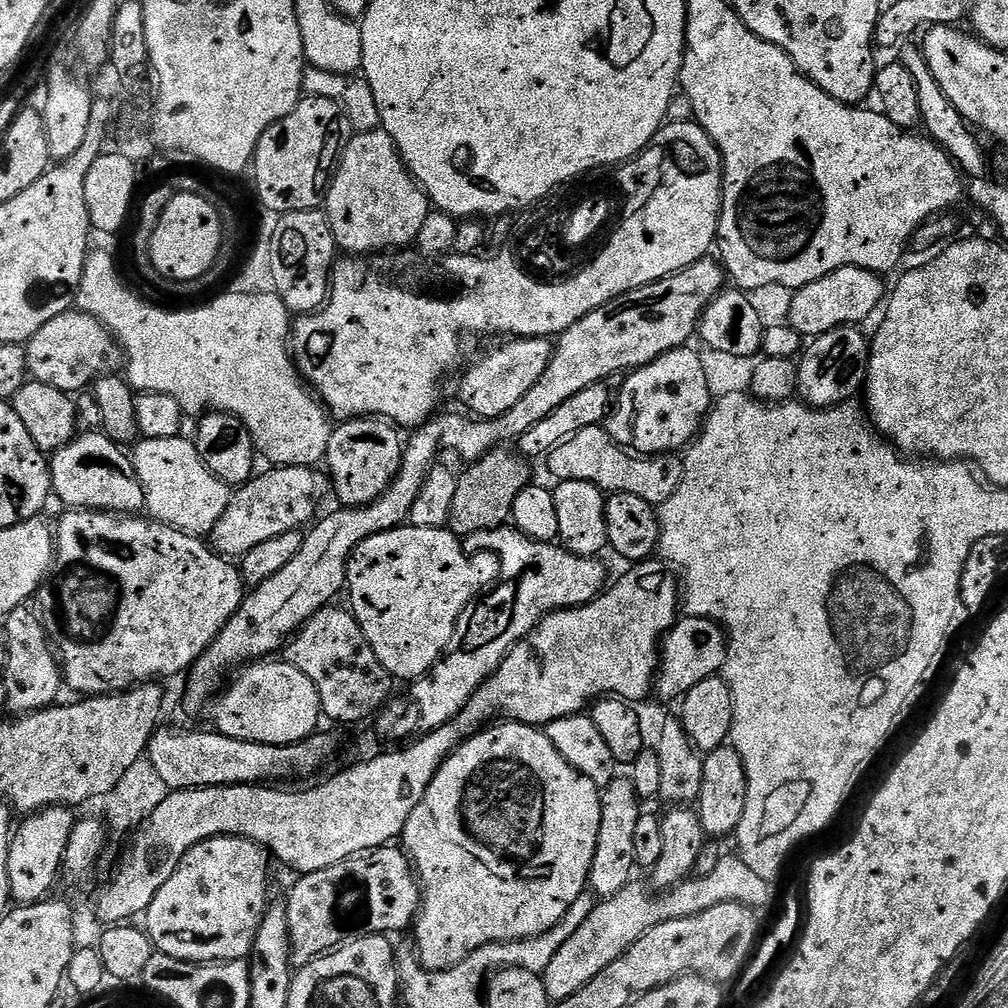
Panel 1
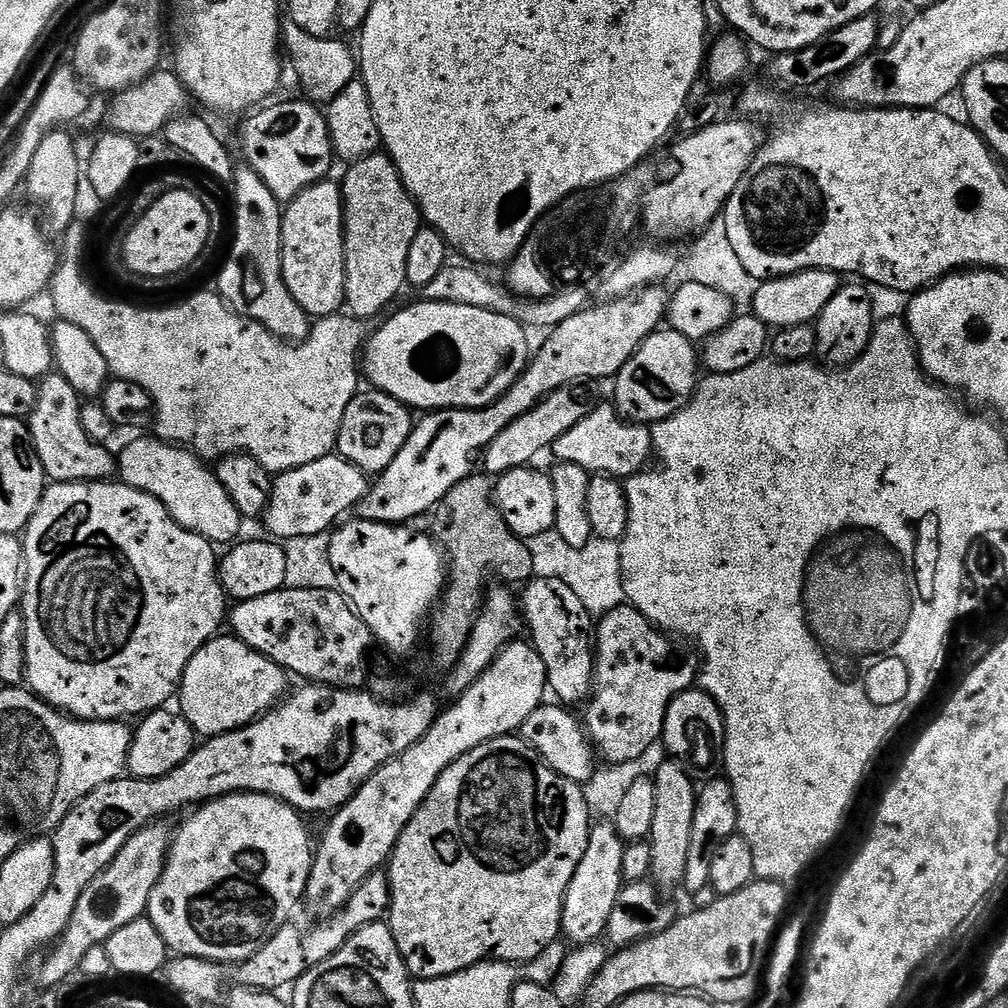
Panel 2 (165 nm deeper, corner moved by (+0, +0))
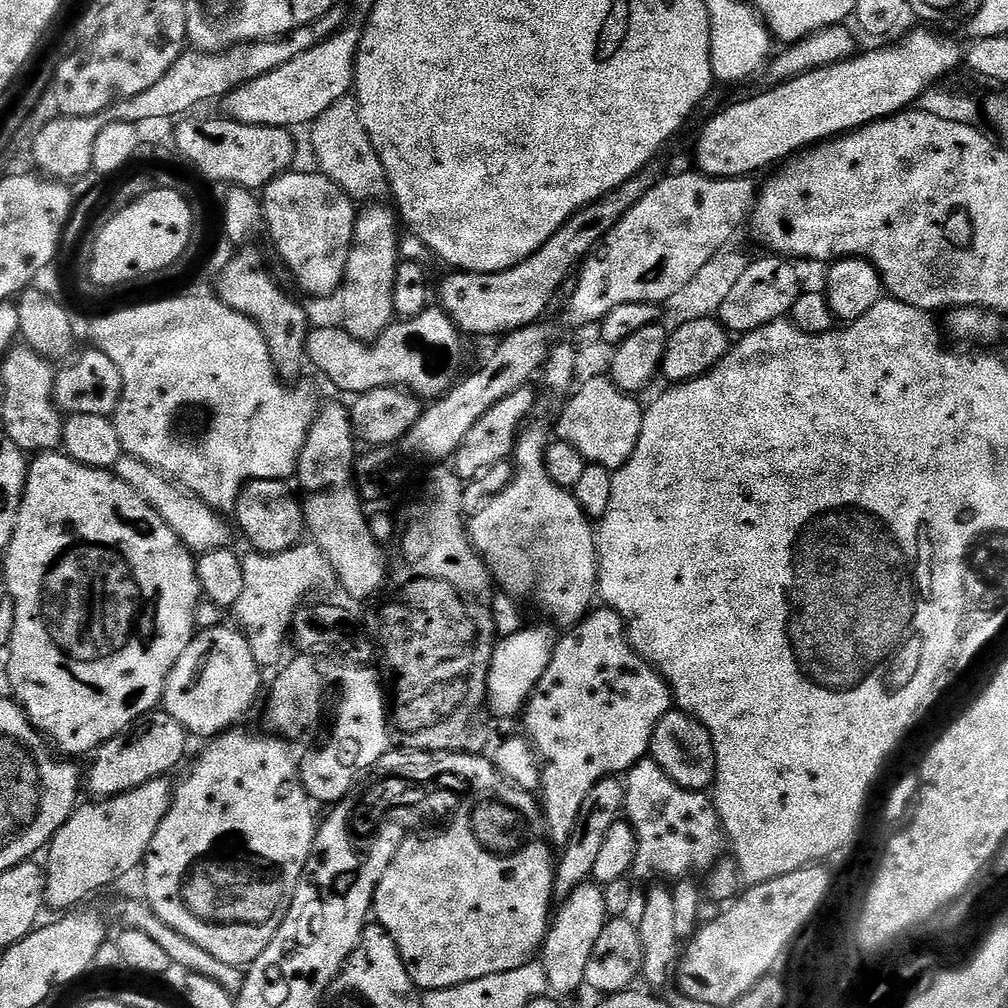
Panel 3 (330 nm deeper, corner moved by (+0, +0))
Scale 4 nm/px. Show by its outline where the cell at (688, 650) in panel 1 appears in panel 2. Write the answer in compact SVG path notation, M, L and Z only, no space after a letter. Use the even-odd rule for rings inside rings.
M621 606L610 610L598 620L594 628L595 679L587 701L588 713L582 716L588 739L593 748L611 764L633 762L642 756L650 744L664 735L666 710L678 694L689 691L698 680L698 664L688 657L684 648L671 644L665 633L657 630L636 608Z

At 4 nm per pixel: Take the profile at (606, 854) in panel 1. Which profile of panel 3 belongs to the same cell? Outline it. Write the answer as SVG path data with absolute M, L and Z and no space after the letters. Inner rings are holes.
M585 882L563 897L561 904L564 905L561 908L559 905L548 929L548 937L544 940L542 963L548 975L548 987L553 993L576 994L585 987L586 966L594 954L594 944L610 919L608 898L601 885Z

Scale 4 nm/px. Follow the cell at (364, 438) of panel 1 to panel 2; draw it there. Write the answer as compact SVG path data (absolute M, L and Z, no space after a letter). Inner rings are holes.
M361 391L346 407L336 452L363 472L379 474L390 466L390 462L394 462L394 458L398 458L402 446L406 446L406 438L410 438L414 427L414 416L405 405L385 392L367 391Z

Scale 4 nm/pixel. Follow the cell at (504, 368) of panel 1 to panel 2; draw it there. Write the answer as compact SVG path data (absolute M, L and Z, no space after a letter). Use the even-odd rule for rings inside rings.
M424 300L419 303L412 304L409 308L402 309L401 312L393 311L384 327L368 338L366 347L362 352L362 372L365 377L368 375L368 380L372 383L369 385L377 392L385 392L386 395L394 397L399 404L403 404L409 409L424 408L425 413L446 408L485 408L495 404L498 397L506 395L510 386L514 386L516 379L524 373L530 359L530 348L528 352L529 333L525 327L516 322L514 318L492 313L490 308L479 309L478 306L472 305L447 304L446 301Z

